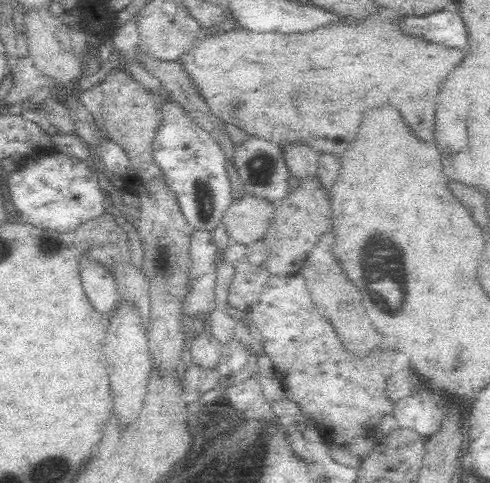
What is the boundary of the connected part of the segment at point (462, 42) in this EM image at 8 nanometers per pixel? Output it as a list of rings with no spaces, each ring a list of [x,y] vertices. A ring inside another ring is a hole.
[[[442,10],[428,16],[406,18],[410,28],[422,28],[430,40],[438,40],[442,44],[458,44],[458,48],[466,48],[470,44],[470,32],[460,12]]]

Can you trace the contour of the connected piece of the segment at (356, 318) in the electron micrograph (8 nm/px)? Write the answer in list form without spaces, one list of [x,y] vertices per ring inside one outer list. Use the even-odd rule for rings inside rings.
[[[330,232],[318,236],[316,244],[312,246],[308,258],[302,264],[302,270],[318,270],[318,276],[304,276],[306,286],[310,290],[310,296],[318,308],[318,312],[322,312],[326,318],[330,318],[332,322],[338,324],[338,332],[342,336],[344,344],[350,344],[350,348],[354,348],[356,352],[364,352],[366,348],[370,348],[370,344],[380,344],[380,332],[376,330],[376,326],[370,324],[370,318],[364,310],[364,304],[360,302],[360,288],[354,284],[354,280],[346,274],[346,270],[340,266],[340,262],[332,256],[330,250]]]

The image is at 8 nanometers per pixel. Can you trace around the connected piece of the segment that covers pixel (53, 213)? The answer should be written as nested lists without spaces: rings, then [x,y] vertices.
[[[59,153],[15,171],[9,178],[10,197],[18,211],[16,218],[24,222],[30,220],[34,226],[68,234],[82,229],[87,220],[106,211],[107,197],[98,179],[92,169],[76,157]]]

